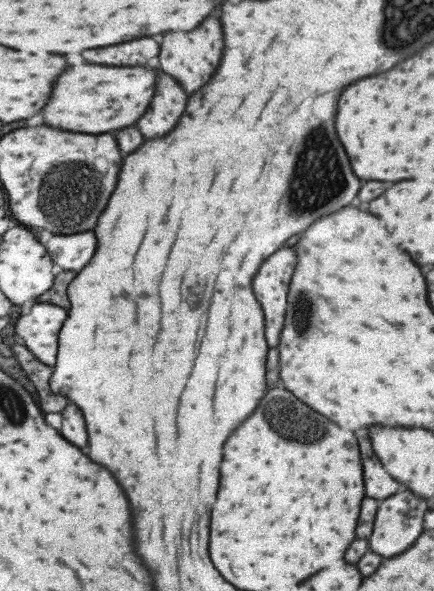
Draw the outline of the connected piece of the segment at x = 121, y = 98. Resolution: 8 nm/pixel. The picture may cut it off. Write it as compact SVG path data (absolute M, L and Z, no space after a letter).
M80 64L68 66L56 84L52 84L52 92L40 110L42 124L68 130L68 132L86 132L86 134L102 134L108 130L118 130L124 126L132 126L138 116L144 114L144 108L150 102L150 94L154 90L154 70L152 68L114 68L114 66L98 66L98 64Z

